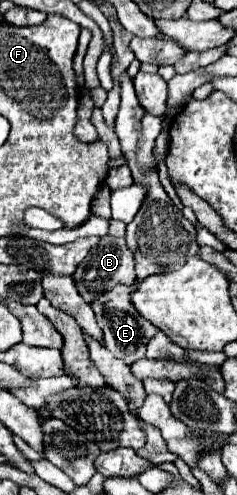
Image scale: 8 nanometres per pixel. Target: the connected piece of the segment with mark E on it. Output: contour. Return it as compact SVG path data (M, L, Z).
M119 285L115 287L113 291L109 291L109 295L101 295L99 299L95 299L95 303L91 303L93 311L95 311L95 317L97 317L97 323L99 327L103 329L103 335L105 335L105 345L107 349L121 361L125 361L127 365L133 365L135 361L143 359L145 357L145 349L147 349L147 343L155 337L157 333L157 327L143 319L135 307L131 305L131 293L135 291L135 285L127 287L127 285Z

